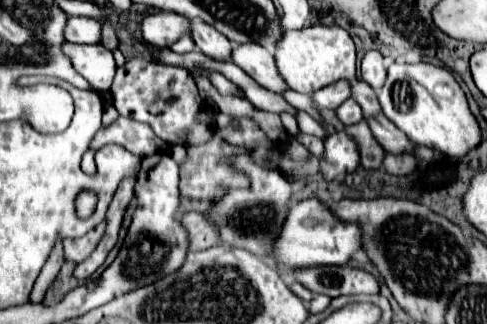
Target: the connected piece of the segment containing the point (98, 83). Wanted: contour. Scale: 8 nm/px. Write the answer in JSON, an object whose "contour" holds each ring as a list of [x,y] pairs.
{"contour":[[[63,44],[63,52],[71,58],[73,66],[85,80],[101,92],[107,92],[115,76],[115,60],[113,54],[99,44]]]}

